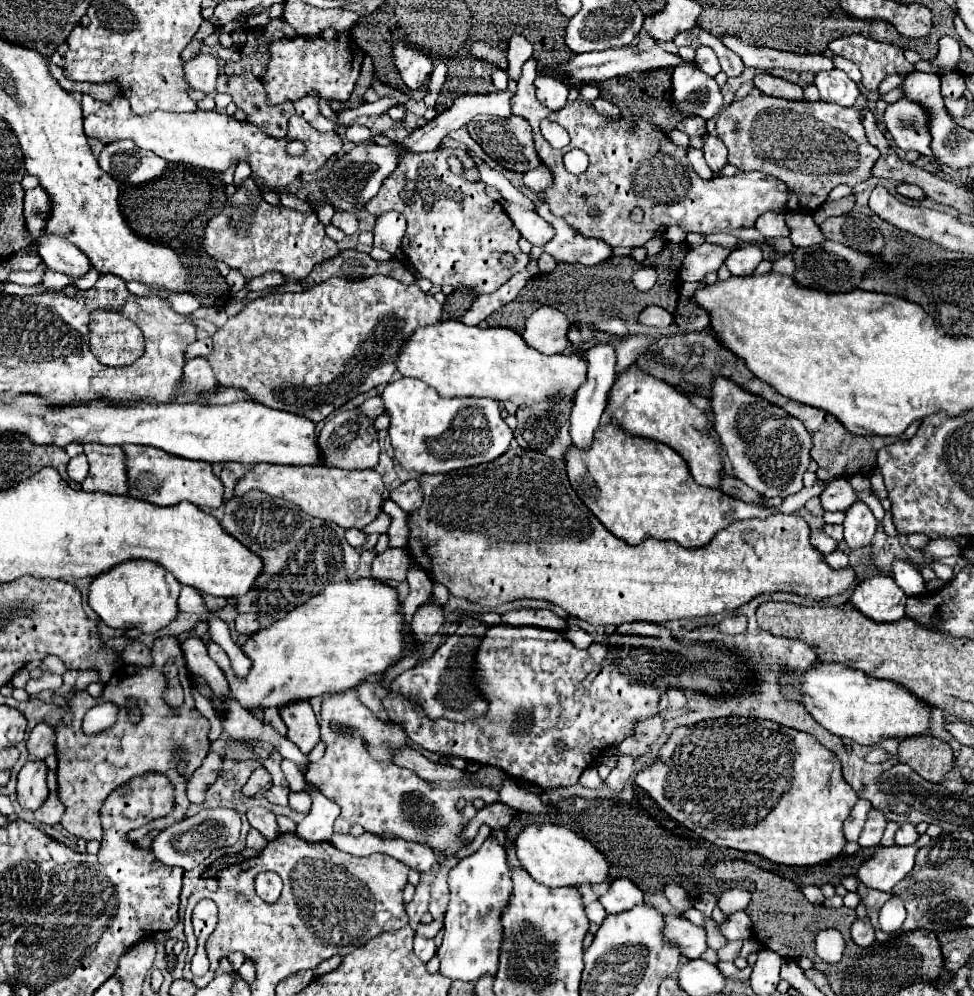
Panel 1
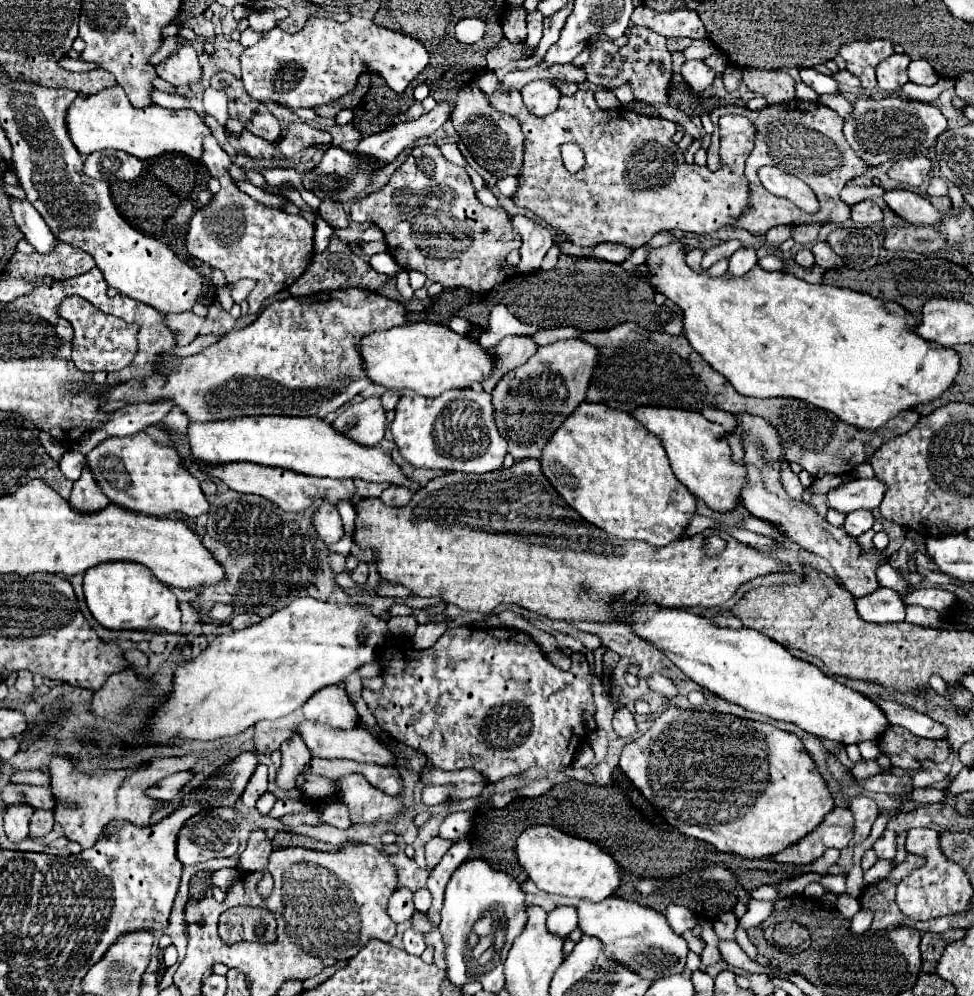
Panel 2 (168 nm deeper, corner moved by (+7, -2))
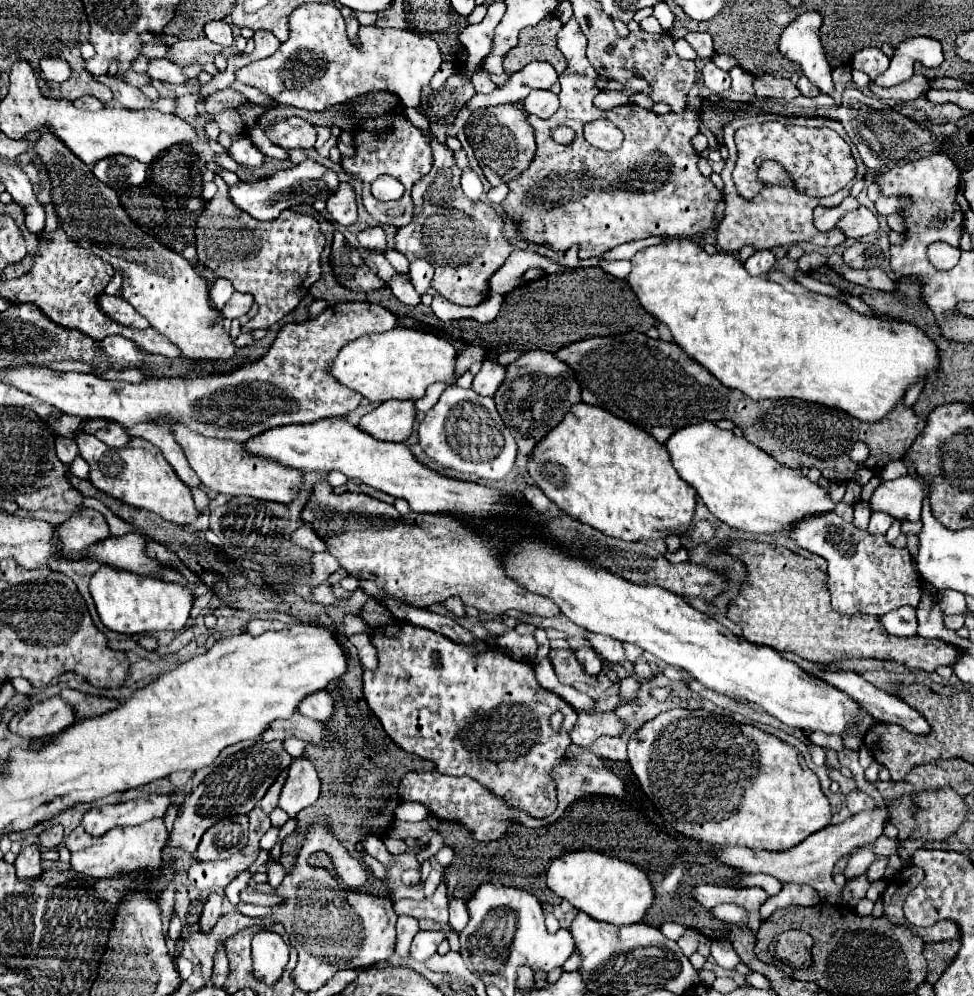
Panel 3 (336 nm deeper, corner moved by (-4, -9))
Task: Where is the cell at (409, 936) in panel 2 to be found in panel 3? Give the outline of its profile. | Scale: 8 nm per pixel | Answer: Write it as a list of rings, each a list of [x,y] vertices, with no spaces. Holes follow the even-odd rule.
[[[420,931],[410,945],[410,955],[418,961],[432,957],[436,953],[436,947],[440,945],[440,941],[446,939],[446,935],[448,935],[448,931]]]

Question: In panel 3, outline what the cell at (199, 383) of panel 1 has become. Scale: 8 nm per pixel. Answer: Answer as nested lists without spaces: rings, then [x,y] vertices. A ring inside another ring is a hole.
[[[108,423],[106,427],[98,429],[94,435],[110,447],[124,447],[130,441],[130,435],[118,423]]]

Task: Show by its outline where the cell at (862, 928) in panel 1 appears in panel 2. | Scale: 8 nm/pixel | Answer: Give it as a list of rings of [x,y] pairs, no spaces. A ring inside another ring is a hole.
[[[859,910],[859,912],[851,918],[851,932],[853,932],[853,934],[863,934],[863,932],[871,926],[871,920],[873,920],[873,914],[871,914],[871,912]]]

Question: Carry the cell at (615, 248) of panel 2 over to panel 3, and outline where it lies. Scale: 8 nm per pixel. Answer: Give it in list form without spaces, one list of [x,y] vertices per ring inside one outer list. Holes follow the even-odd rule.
[[[684,237],[684,239],[670,239],[662,245],[656,247],[648,247],[638,251],[632,259],[632,271],[628,275],[628,284],[635,292],[638,301],[642,303],[642,307],[646,311],[650,311],[650,315],[654,315],[660,323],[664,323],[670,333],[672,333],[672,341],[678,343],[678,347],[682,347],[682,351],[686,351],[686,355],[690,355],[690,359],[698,361],[698,365],[706,367],[718,381],[722,381],[726,387],[730,389],[738,389],[744,395],[748,395],[750,399],[788,399],[788,397],[796,397],[796,399],[804,399],[804,401],[814,401],[826,407],[834,407],[834,409],[842,409],[854,417],[858,417],[864,423],[872,423],[872,421],[880,421],[894,405],[898,405],[902,401],[904,391],[916,381],[916,379],[926,379],[928,373],[932,373],[934,369],[938,369],[938,349],[934,345],[934,341],[930,341],[926,337],[926,333],[922,329],[918,329],[916,325],[910,323],[902,323],[902,321],[880,321],[874,317],[864,317],[856,311],[852,311],[848,305],[820,295],[820,293],[812,293],[808,289],[804,289],[800,283],[796,283],[794,279],[786,277],[780,271],[770,271],[764,275],[748,275],[748,271],[744,269],[744,263],[730,251],[718,251],[714,255],[708,255],[700,243]]]

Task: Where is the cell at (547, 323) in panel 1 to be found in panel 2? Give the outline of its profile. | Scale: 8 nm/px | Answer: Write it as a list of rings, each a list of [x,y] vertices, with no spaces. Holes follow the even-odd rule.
[[[505,336],[495,348],[495,358],[497,358],[497,364],[495,364],[495,370],[493,370],[493,376],[491,380],[483,382],[483,388],[485,392],[492,393],[491,388],[495,388],[495,380],[499,380],[505,372],[509,372],[511,368],[517,368],[521,364],[527,362],[527,358],[531,358],[535,352],[537,352],[539,344],[531,338],[531,336]]]

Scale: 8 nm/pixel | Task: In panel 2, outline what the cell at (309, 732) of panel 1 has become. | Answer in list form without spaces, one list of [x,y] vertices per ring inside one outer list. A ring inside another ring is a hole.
[[[295,732],[289,740],[281,744],[283,754],[283,768],[277,772],[277,784],[283,790],[291,790],[295,778],[301,774],[301,768],[311,760],[311,752],[303,744],[303,738]]]

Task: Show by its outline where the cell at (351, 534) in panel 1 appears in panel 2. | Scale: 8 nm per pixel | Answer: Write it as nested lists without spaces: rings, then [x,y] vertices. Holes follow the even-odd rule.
[[[321,502],[319,512],[313,518],[313,524],[315,524],[315,528],[317,528],[317,532],[325,544],[333,544],[333,542],[339,542],[343,538],[341,516],[327,502]]]

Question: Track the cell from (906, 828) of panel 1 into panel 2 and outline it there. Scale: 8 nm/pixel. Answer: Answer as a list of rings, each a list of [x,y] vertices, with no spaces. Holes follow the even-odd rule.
[[[885,830],[883,836],[873,844],[873,850],[877,852],[877,858],[887,858],[891,860],[897,852],[897,832]]]

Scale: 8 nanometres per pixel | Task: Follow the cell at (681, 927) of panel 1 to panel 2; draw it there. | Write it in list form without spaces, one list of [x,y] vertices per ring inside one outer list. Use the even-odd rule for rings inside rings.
[[[607,896],[607,900],[601,900],[599,904],[581,900],[577,912],[581,932],[597,936],[603,942],[605,952],[609,956],[613,956],[621,964],[627,964],[643,978],[657,980],[663,976],[683,972],[685,956],[689,952],[687,940],[683,940],[683,936],[673,932],[673,928],[669,926],[669,922],[661,912],[655,912],[653,908],[637,902],[623,900],[619,896]]]

